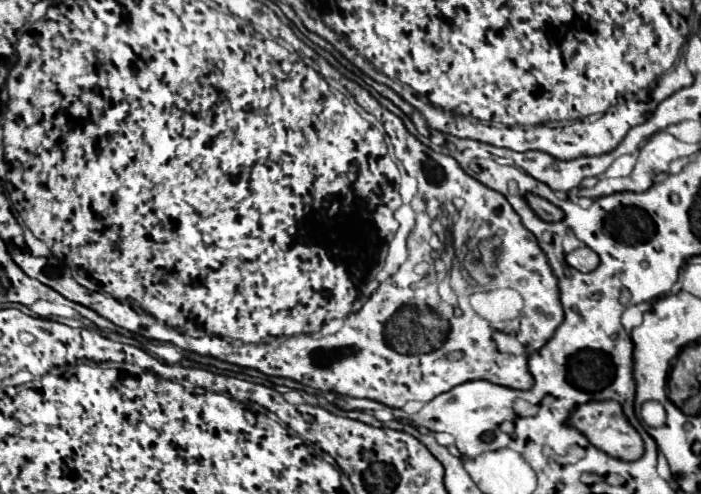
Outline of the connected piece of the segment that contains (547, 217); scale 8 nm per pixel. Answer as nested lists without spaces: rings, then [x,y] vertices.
[[[527,194],[527,202],[531,206],[531,210],[545,222],[561,222],[565,218],[563,210],[559,210],[555,204],[551,204],[545,198],[539,198],[535,194]]]

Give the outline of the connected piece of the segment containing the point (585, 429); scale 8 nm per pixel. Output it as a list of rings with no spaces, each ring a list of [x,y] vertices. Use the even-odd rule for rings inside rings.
[[[605,400],[605,402],[587,402],[587,404],[581,404],[573,410],[573,416],[569,418],[569,424],[575,426],[581,434],[587,436],[587,440],[597,446],[599,450],[607,452],[609,456],[613,458],[619,458],[619,460],[639,460],[643,456],[643,440],[639,436],[639,432],[629,424],[627,416],[623,414],[623,408],[619,406],[619,402],[613,402],[613,400]]]

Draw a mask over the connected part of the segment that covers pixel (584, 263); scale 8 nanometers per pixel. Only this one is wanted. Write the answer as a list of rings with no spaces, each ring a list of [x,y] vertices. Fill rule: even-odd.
[[[579,248],[565,256],[567,264],[579,272],[593,272],[599,266],[599,254],[595,254],[591,248]]]

